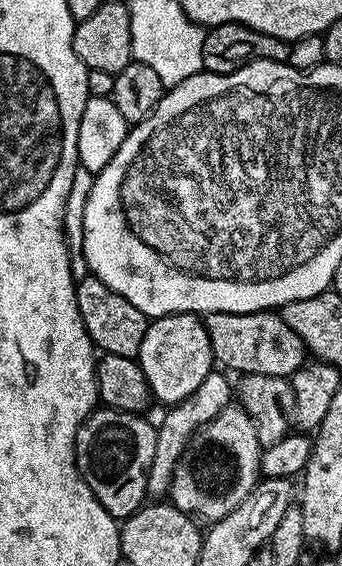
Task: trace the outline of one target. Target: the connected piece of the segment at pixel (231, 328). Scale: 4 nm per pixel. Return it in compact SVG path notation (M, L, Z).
M278 311L265 312L208 312L205 316L209 346L215 355L215 364L232 368L238 374L269 374L291 377L308 359L301 338L285 326Z

